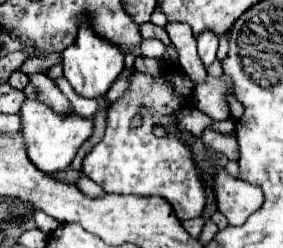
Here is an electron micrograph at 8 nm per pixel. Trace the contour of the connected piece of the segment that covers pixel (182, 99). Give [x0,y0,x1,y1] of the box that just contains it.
[83,65,205,219]

